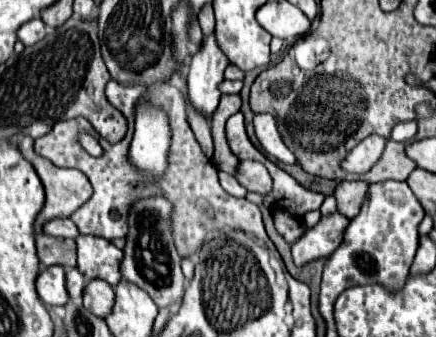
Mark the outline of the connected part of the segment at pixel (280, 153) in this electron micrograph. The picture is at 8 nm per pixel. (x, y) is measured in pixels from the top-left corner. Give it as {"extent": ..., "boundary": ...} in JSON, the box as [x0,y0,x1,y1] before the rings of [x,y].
{"extent":[253,114,297,164],"boundary":[[[255,114],[253,126],[255,126],[255,134],[257,134],[263,150],[269,156],[275,156],[277,160],[287,162],[287,164],[295,164],[297,162],[295,154],[281,140],[281,134],[277,130],[277,122],[275,122],[275,118],[271,114]]]}

